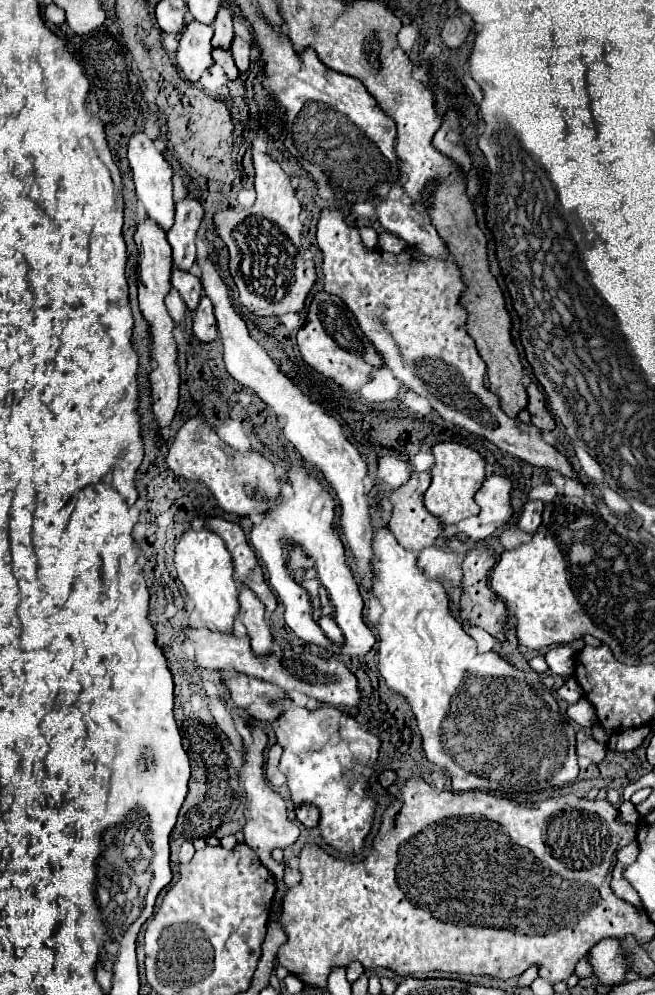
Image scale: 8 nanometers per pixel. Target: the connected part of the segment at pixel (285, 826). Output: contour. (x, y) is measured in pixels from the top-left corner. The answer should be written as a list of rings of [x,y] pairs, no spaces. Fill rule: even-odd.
[[[252,727],[252,737],[254,737],[254,743],[246,751],[246,755],[244,755],[244,767],[240,769],[240,777],[242,777],[244,789],[246,789],[246,809],[244,809],[246,825],[244,825],[244,839],[260,855],[260,859],[262,857],[268,859],[268,855],[272,853],[274,847],[280,847],[280,849],[292,847],[294,841],[300,835],[300,829],[292,821],[288,821],[284,799],[274,789],[270,789],[270,785],[266,783],[264,769],[262,769],[262,765],[264,765],[262,751],[264,751],[266,741],[268,741],[266,733],[262,729]]]

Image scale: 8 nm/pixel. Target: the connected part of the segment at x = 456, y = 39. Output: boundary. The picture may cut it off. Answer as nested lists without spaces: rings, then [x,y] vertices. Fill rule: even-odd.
[[[450,17],[442,29],[442,41],[450,49],[458,49],[466,43],[468,33],[470,33],[470,27],[464,25],[464,21],[460,17]]]

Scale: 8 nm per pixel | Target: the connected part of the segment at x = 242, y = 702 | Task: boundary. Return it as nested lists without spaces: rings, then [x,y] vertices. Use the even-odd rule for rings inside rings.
[[[222,673],[222,683],[230,691],[230,699],[236,707],[244,709],[258,721],[274,721],[280,711],[270,705],[272,699],[282,699],[284,691],[272,683],[266,683],[244,673]]]

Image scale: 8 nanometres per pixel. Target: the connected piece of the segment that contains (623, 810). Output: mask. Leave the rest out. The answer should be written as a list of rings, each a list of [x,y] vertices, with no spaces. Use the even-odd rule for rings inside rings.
[[[624,801],[624,803],[620,805],[620,819],[626,821],[626,823],[638,824],[639,814],[632,801]]]

